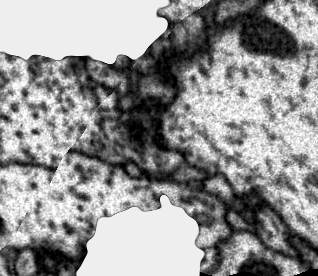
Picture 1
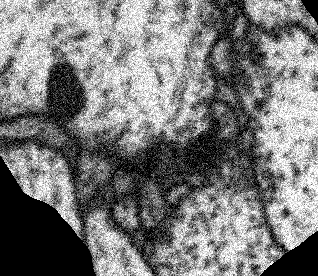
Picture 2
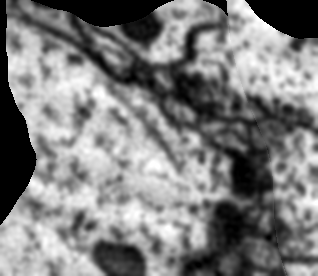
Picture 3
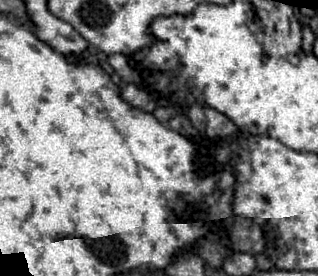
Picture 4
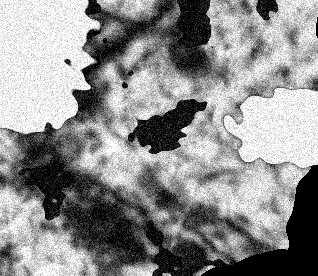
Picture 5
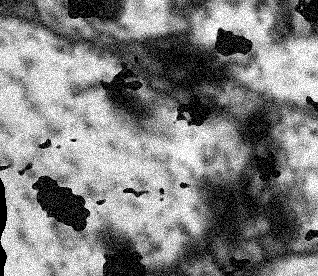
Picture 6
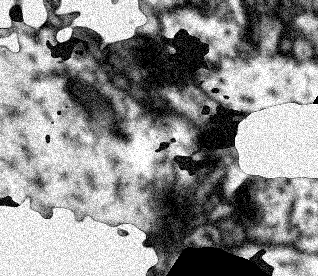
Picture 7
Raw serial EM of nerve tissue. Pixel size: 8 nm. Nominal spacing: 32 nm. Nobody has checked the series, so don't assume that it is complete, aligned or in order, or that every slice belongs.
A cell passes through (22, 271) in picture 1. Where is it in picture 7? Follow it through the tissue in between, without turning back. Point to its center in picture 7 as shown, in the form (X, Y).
(303, 50)

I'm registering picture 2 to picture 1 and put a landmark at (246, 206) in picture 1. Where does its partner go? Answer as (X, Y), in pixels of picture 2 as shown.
(222, 23)

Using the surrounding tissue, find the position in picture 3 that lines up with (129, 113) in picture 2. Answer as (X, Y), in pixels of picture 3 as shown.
(171, 218)

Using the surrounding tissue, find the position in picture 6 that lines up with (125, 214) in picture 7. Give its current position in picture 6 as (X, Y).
(184, 215)

